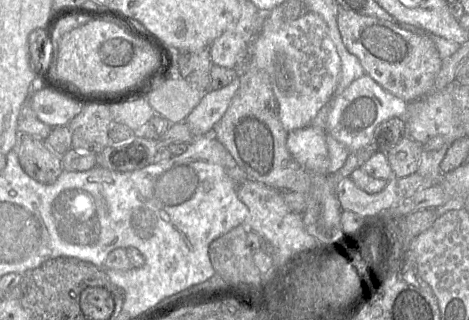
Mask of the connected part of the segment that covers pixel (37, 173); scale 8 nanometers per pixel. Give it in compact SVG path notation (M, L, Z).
M19 134L15 150L23 170L40 183L55 182L64 170L61 157L52 152L44 140Z

